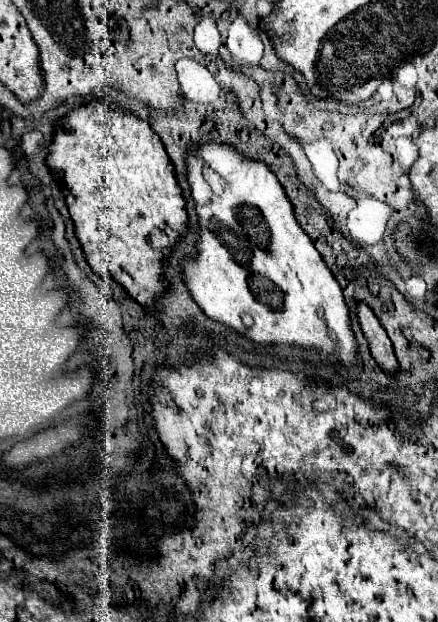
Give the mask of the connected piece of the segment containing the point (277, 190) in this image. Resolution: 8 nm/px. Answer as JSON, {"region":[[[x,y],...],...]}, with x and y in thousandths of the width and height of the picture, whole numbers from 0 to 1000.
{"region":[[[470,232],[470,235],[457,235],[452,241],[438,241],[429,251],[429,293],[438,299],[438,318],[447,325],[447,341],[452,341],[461,379],[452,386],[457,412],[447,418],[420,418],[420,453],[425,453],[443,486],[466,498],[466,505],[475,511],[484,511],[489,518],[502,518],[502,521],[539,531],[543,537],[553,537],[557,543],[566,543],[584,553],[621,553],[621,556],[653,556],[653,559],[676,556],[676,559],[726,563],[726,566],[744,569],[753,582],[781,582],[790,592],[813,588],[822,579],[817,576],[817,550],[813,550],[808,534],[804,534],[799,498],[790,492],[781,463],[776,463],[776,457],[767,457],[767,447],[758,444],[758,437],[749,437],[749,428],[740,424],[740,418],[731,415],[731,408],[712,395],[712,386],[680,363],[680,357],[667,344],[667,328],[653,318],[648,302],[639,299],[630,283],[612,273],[612,267],[598,260],[562,257],[557,251],[548,251],[534,238],[525,238],[516,232]]]}

